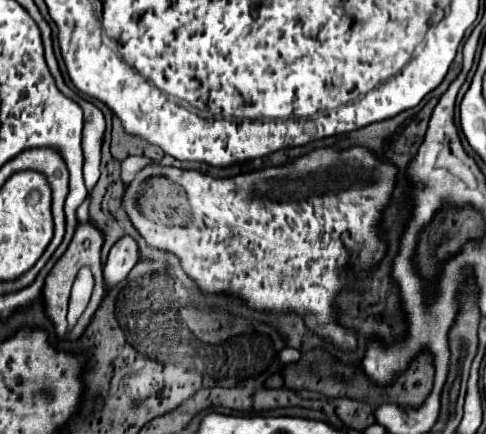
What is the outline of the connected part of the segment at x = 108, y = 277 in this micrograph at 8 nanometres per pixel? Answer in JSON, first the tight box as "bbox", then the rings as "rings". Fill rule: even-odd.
{"bbox":[104,236,138,290],"rings":[[[124,236],[120,238],[108,254],[108,260],[104,264],[104,288],[110,290],[118,284],[122,284],[128,276],[128,272],[134,268],[134,264],[138,262],[138,246],[132,238]]]}

